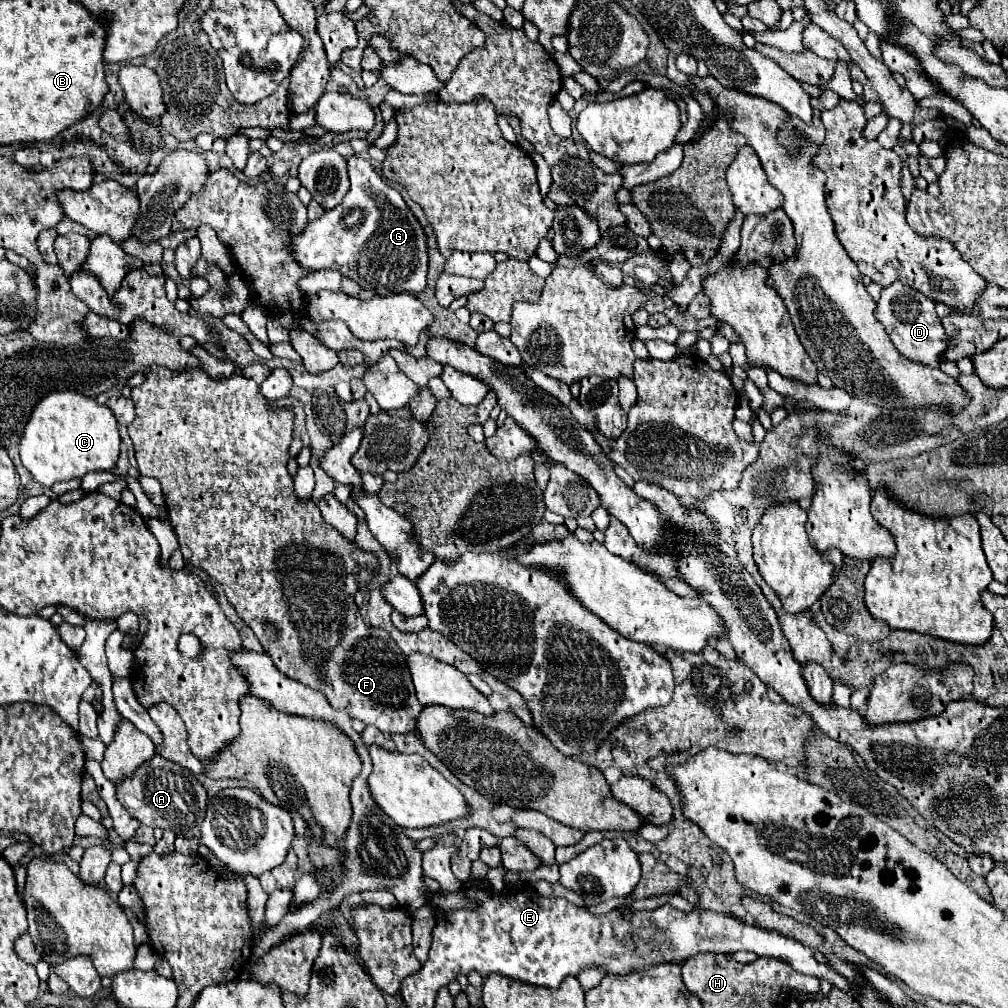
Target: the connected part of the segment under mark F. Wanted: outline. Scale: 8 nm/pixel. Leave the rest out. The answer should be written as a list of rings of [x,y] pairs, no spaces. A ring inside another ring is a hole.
[[[152,365],[152,369],[146,371],[146,377],[148,377],[148,381],[144,385],[132,389],[132,399],[136,403],[136,419],[128,425],[128,433],[134,443],[140,473],[148,475],[148,477],[156,477],[162,485],[162,493],[166,499],[166,511],[168,511],[170,523],[174,527],[174,533],[178,535],[178,545],[184,555],[184,561],[188,565],[192,563],[194,567],[200,567],[216,583],[222,585],[222,589],[224,589],[228,601],[234,605],[238,617],[244,619],[246,625],[250,625],[250,629],[262,643],[264,651],[272,657],[274,665],[286,677],[296,679],[296,681],[304,683],[306,687],[324,693],[324,697],[328,697],[328,703],[334,709],[348,713],[350,717],[362,721],[364,725],[376,725],[384,735],[392,737],[392,735],[406,735],[406,733],[414,731],[416,717],[420,715],[422,705],[418,703],[416,691],[412,689],[412,677],[408,677],[408,665],[404,665],[406,655],[398,649],[398,645],[388,635],[388,631],[366,625],[358,613],[358,605],[354,603],[354,595],[358,593],[358,589],[368,585],[372,581],[374,573],[380,571],[378,555],[372,551],[360,549],[356,543],[348,541],[342,533],[338,533],[338,529],[332,529],[332,525],[328,525],[324,521],[324,517],[320,517],[320,509],[312,501],[312,497],[302,501],[294,493],[294,481],[292,481],[292,475],[288,473],[288,459],[290,459],[288,447],[294,437],[294,411],[290,407],[272,407],[262,397],[258,385],[240,373],[234,373],[232,377],[228,377],[224,381],[216,381],[202,369],[170,371],[170,369]]]

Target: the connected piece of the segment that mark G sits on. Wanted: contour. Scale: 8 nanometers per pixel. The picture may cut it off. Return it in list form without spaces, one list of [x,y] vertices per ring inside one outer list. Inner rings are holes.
[[[352,155],[346,159],[346,165],[352,183],[350,193],[336,209],[326,211],[316,221],[310,221],[298,237],[292,237],[292,251],[296,255],[296,261],[306,269],[336,269],[344,277],[352,277],[352,253],[356,253],[356,283],[362,289],[372,289],[380,297],[388,293],[422,293],[426,289],[428,275],[428,245],[422,225],[404,203],[400,191],[386,185],[386,181],[374,171],[374,167],[366,159]]]

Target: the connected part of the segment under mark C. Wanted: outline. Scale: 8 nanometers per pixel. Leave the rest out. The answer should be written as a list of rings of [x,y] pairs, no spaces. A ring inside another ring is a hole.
[[[52,391],[40,399],[20,439],[22,465],[44,487],[84,477],[88,471],[112,471],[118,453],[120,435],[114,413],[92,397],[74,391]]]

